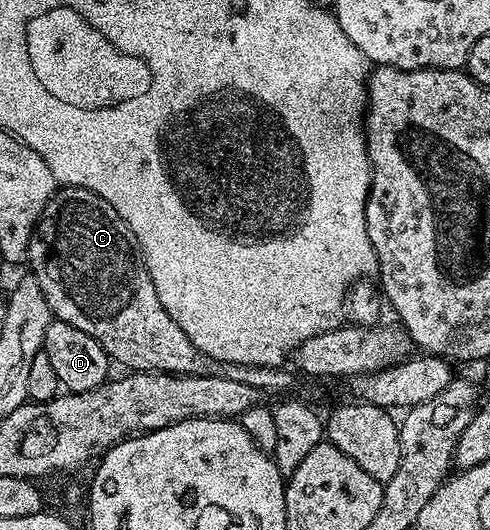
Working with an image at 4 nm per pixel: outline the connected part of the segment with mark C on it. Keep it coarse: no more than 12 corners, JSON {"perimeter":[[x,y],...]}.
{"perimeter":[[60,187],[26,263],[52,317],[131,372],[285,392],[287,366],[198,352],[121,214]]}

